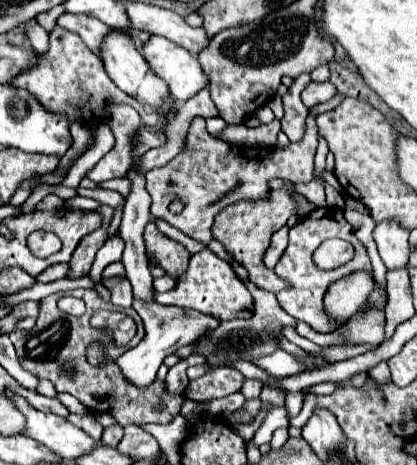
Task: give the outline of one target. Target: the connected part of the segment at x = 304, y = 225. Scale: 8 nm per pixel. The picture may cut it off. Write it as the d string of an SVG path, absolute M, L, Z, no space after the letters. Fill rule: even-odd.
M318 208L314 212L310 212L306 218L302 218L294 228L290 228L290 242L288 248L284 252L284 256L280 258L280 262L276 264L276 274L286 280L290 284L288 290L278 292L278 304L294 318L304 320L306 324L310 324L316 332L328 332L330 328L334 328L330 324L330 320L324 314L324 306L322 306L322 298L328 290L328 286L334 280L340 280L342 276L354 272L354 270L370 270L370 258L366 252L366 246L354 236L354 228L352 224L344 218L344 212L338 208ZM326 238L342 238L346 242L350 242L356 250L354 258L340 268L334 270L320 270L314 262L312 262L312 254L314 250L326 240Z

